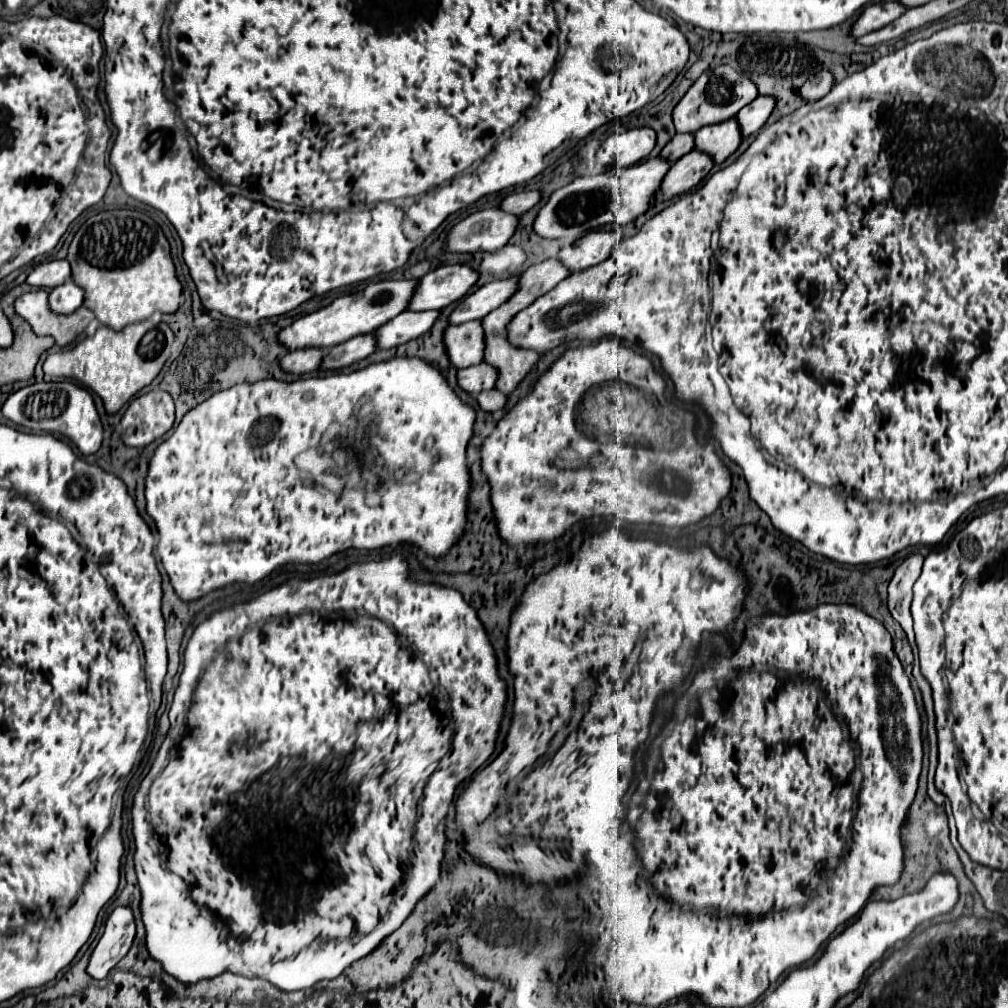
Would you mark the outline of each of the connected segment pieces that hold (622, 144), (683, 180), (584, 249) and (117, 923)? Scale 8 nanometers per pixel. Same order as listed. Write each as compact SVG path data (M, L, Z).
M633 128L621 134L613 134L597 150L597 162L603 166L633 166L655 148L655 138L657 136L653 128Z
M691 150L689 154L679 158L677 162L673 162L671 170L667 172L667 176L661 184L659 202L665 202L677 194L689 192L711 172L713 166L715 166L713 158L701 150Z
M597 230L589 232L573 242L567 242L561 248L561 260L571 272L585 270L589 266L595 266L603 260L607 260L613 252L613 248L621 242L621 234L615 230Z
M119 906L111 912L105 924L105 932L95 946L87 972L93 978L105 978L121 958L127 956L135 940L135 916L129 906Z

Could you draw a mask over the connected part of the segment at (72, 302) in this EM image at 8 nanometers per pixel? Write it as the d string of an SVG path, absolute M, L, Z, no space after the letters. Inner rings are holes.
M67 280L65 284L53 288L49 294L49 306L55 314L71 314L83 304L83 290L73 282Z

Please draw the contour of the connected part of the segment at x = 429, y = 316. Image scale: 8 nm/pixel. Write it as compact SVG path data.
M405 310L379 330L377 334L377 346L379 348L395 348L399 344L405 344L413 338L419 338L421 334L429 332L433 322L439 318L439 310L429 310L429 312L413 312Z

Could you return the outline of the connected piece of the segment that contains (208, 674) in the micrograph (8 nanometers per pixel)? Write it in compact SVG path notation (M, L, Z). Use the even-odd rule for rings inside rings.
M393 556L393 558L387 558L387 560L377 560L377 562L375 562L375 560L373 560L373 562L363 562L363 564L353 564L353 566L349 566L349 568L347 568L347 570L345 570L345 572L339 572L339 574L333 574L333 576L321 576L321 578L313 578L313 580L307 580L307 582L305 582L305 580L291 580L291 582L287 582L287 584L283 584L283 586L277 586L277 588L273 588L273 590L269 590L269 592L265 592L265 594L261 594L261 596L259 596L259 598L255 598L255 600L251 600L251 602L243 602L243 604L237 604L237 606L233 606L233 608L229 608L229 610L221 610L221 612L215 612L215 614L213 614L213 616L211 616L211 618L207 618L207 620L205 620L205 622L201 622L201 624L199 624L199 626L197 626L197 628L195 628L195 632L193 632L193 636L191 636L191 640L189 640L189 644L187 644L187 648L185 648L185 651L184 651L184 663L183 663L183 672L181 672L181 678L179 678L179 688L177 688L177 692L175 692L175 700L173 700L173 706L171 706L171 710L169 710L169 720L170 720L170 725L171 725L171 728L170 728L170 731L169 731L169 734L167 734L167 738L165 738L165 742L163 742L163 746L161 746L161 750L159 750L159 751L158 751L158 754L157 754L157 760L155 760L155 764L153 764L153 768L151 768L151 769L150 769L150 771L149 771L149 773L148 773L148 774L147 774L147 775L146 775L146 776L145 776L145 777L144 777L144 778L143 778L143 780L142 780L142 781L141 781L141 783L140 783L140 786L139 786L139 788L138 788L138 790L137 790L137 792L136 792L136 793L135 793L135 795L134 795L134 799L133 799L133 805L132 805L132 808L131 808L131 822L132 822L132 827L133 827L133 806L135 806L135 802L137 802L137 798L141 798L141 792L143 792L143 798L145 798L145 800L146 800L146 798L147 798L147 806L145 806L145 808L147 808L147 818L149 818L149 822L151 822L151 824L153 824L153 830L155 830L155 834L157 834L157 836L159 836L159 840L161 840L161 842L163 842L163 844L161 844L161 842L157 842L157 844L151 844L151 842L153 842L153 840L155 840L155 836L149 836L149 832L147 832L147 834L141 834L141 840L139 840L139 844L137 844L137 852L135 852L135 870L137 870L137 878L139 878L139 888L141 888L141 894L143 894L143 900L141 900L141 914L143 914L143 922L145 922L145 928L147 928L147 950L149 950L149 954L151 954L151 958L155 958L155 960L159 960L159 962L161 962L161 964L163 964L163 970L165 970L165 972L167 972L167 974L171 974L171 976L173 976L173 978L177 978L177 980L179 980L179 982L183 982L183 984L195 984L195 982L197 982L197 980L201 980L201 978L215 978L215 976L219 976L219 974L223 974L223 972L225 972L225 970L231 970L231 972L237 972L237 974L241 974L241 976L247 976L247 978L255 978L255 976L257 976L257 978L263 978L263 980L269 980L269 982L271 982L271 984L275 984L275 986L277 986L277 988L281 988L281 990L285 990L285 992L295 992L295 990L307 990L307 988L311 988L311 986L313 986L313 984L317 984L317 982L321 982L321 980L335 980L335 978L337 978L337 976L341 976L341 974L343 974L343 970L345 970L345 968L347 968L347 966L351 966L351 962L355 962L355 960L359 960L359 958L363 958L363 956L367 956L367 954L369 954L369 952L371 952L371 950L375 950L375 948L377 948L377 946L379 946L379 944L381 944L381 940L383 940L383 938L385 938L385 936L389 936L389 934L391 934L391 932L395 932L395 930L397 930L397 928L399 928L399 926L401 926L401 924L403 924L403 922L405 922L405 920L407 920L407 916L409 916L409 914L411 914L411 912L413 912L413 906L415 906L415 904L417 904L417 902L419 902L419 900L421 900L421 898L423 898L423 896L425 896L425 894L427 894L427 892L429 892L429 890L431 890L431 888L433 888L433 886L435 886L435 884L437 884L437 880L439 880L439 870L441 870L441 860L443 860L443 846L445 846L445 834L439 834L439 830L445 830L445 826L443 826L443 822L445 822L445 816L447 816L447 810L449 810L449 804L451 804L451 800L453 800L453 794L455 794L455 788L457 788L457 786L459 786L459 784L461 784L461 782L463 782L463 780L467 780L467 778L469 778L469 776L473 776L473 772L475 772L475 770L477 770L477 768L479 768L479 766L481 766L481 764L483 764L483 762L485 762L485 760L487 760L487 758L489 758L489 756L491 756L491 754L493 754L493 746L495 746L495 738L497 738L497 732L499 732L499 724L501 724L501 718L503 718L503 706L505 706L505 682L503 682L503 680L501 680L501 678L499 678L499 672L497 672L497 660L495 660L495 654L493 654L493 646L491 646L491 642L489 642L489 638L487 638L487 634L485 634L485 628L483 628L483 624L481 624L481 620L479 620L479 618L477 618L477 612L475 612L475 610L473 610L473 608L471 608L471 606L469 606L469 604L467 604L467 602L465 602L465 600L463 600L463 596L461 596L461 594L459 594L459 592L457 592L457 590L453 590L453 588L441 588L441 586L437 586L437 584L417 584L417 582L413 582L413 580L409 580L409 568L407 568L407 562L405 562L405 560L403 560L403 558L401 558L401 556ZM269 618L271 618L271 620L275 620L275 618L277 618L277 620L275 620L275 622L277 622L277 624L275 624L275 630L271 630L271 632L273 632L273 634L271 634L271 636L269 636L269 634L267 634L267 638L265 638L265 640L261 640L261 634L257 634L257 628L259 628L259 626L255 626L255 624L261 624L261 622L267 622L267 620L269 620ZM251 626L253 626L253 628L255 628L255 630L253 630L253 632L251 632L251 634L245 634L245 632L247 632L247 630L249 630L249 628L251 628ZM413 646L417 646L417 650L421 650L421 658L425 658L425 664L427 664L427 666L429 666L429 668L427 668L427 666L425 666L425 664L423 664L423 662L421 662L421 660L419 660L419 656L417 656L417 654L413 654ZM437 688L439 688L439 690L441 690L441 692L445 692L445 696L446 696L446 697L447 697L447 702L448 702L448 706L447 706L447 707L448 707L448 708L447 708L447 712L446 712L446 717L447 717L447 718L449 718L449 719L450 719L450 720L447 720L447 718L445 718L445 696L441 696L441 698L439 698L439 700L435 700L435 698L433 698L433 696L431 696L431 694L433 694L433 692L437 692ZM185 732L187 732L187 736L185 736L185 738L183 738L183 742L181 742L181 744L179 744L179 748L177 748L177 756L175 756L175 758L173 758L173 760L171 760L171 762L169 762L169 766L167 766L167 768L165 768L165 762L167 762L167 758L169 758L169 756L167 756L167 754L165 754L165 752L167 752L167 750L171 750L171 748L173 748L173 744L177 744L177 738L181 738L181 736L183 736L183 734L185 734ZM348 752L349 752L349 753L350 753L350 752L355 752L355 754L349 754L349 756L347 756L347 762L345 762L345 768L347 768L347 770L345 770L345 782L341 782L341 774L337 774L337 762L333 762L333 760L335 760L335 755L344 755L344 754L347 754L347 753L348 753ZM305 754L310 754L310 755L312 755L312 756L313 756L313 758L314 758L314 759L313 759L313 760L309 760L309 758L305 758ZM163 846L165 846L165 850L167 850L167 864L165 864L165 866L163 866L163 862L161 862L161 854L163 854L163 856L165 856L165 852L163 852ZM205 872L211 872L211 874L213 874L213 876L211 876L211 884L213 884L213 882L215 882L215 886L223 886L223 892L213 892L213 896L225 896L225 898L227 898L227 904L231 904L231 902L229 902L229 900L233 900L233 912L229 912L229 910L225 910L225 912L223 912L223 910L219 910L219 908L217 908L217 906L209 906L209 904L215 904L215 902L211 902L211 900L207 900L207 902L205 902L205 900L201 900L201 902L203 902L203 906L207 906L207 908L209 908L209 910L211 910L211 912L215 912L215 914L219 914L219 916L221 916L221 918L223 918L223 926L227 926L227 922L229 922L229 928L231 928L231 930L233 930L233 932L231 932L231 930L229 930L229 932L217 932L217 928L215 928L215 926L217 926L217 918L213 918L213 914L209 914L209 912L207 912L207 916L201 916L201 908L199 908L199 906L197 906L197 904L195 904L195 900L193 900L193 898L191 898L191 892L189 892L189 890L193 890L193 888L195 888L195 886L197 886L197 888L201 888L201 886L203 886L203 884L205 884L205 878L207 878L207 876L205 876ZM257 926L273 926L273 928L277 928L277 934L275 934L275 936L277 936L277 938L273 938L273 940L275 940L275 944L277 944L277 946L267 946L267 944L263 944L263 960L243 960L243 950L241 950L241 946L243 946L243 940L241 940L241 938L237 938L237 936L233 936L233 934L253 934L253 930L257 930ZM287 926L289 926L289 928L297 928L297 926L303 926L303 934L297 934L297 932L295 932L295 934L293 934L293 940L295 940L295 938L297 938L297 940L299 940L299 938L307 938L307 936L309 936L309 938L315 938L315 940L317 940L317 944L315 944L315 940L313 940L313 942L311 942L311 944L309 944L309 946L305 946L305 948L301 948L301 950L299 950L299 952L293 952L293 950L291 950L291 946L281 946L281 940L279 940L279 932L281 932L281 930L283 930L283 928L287 928Z

